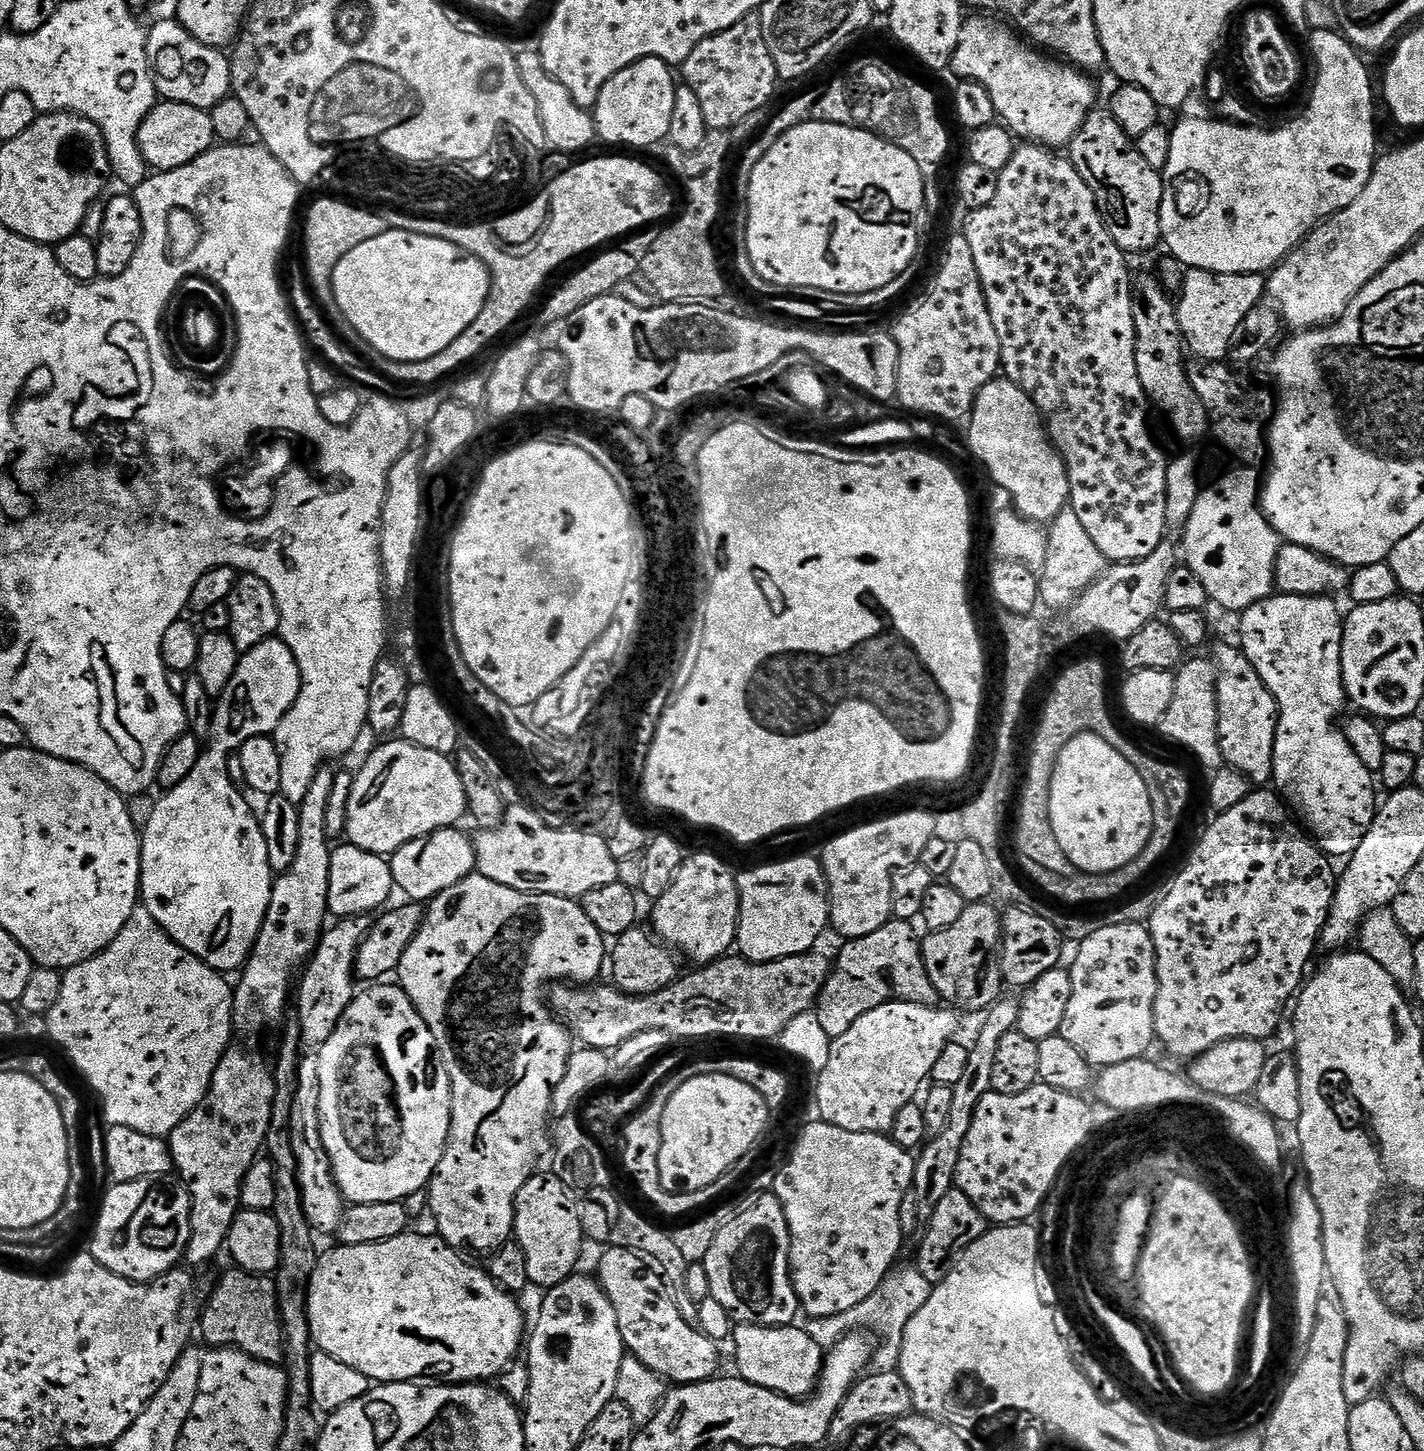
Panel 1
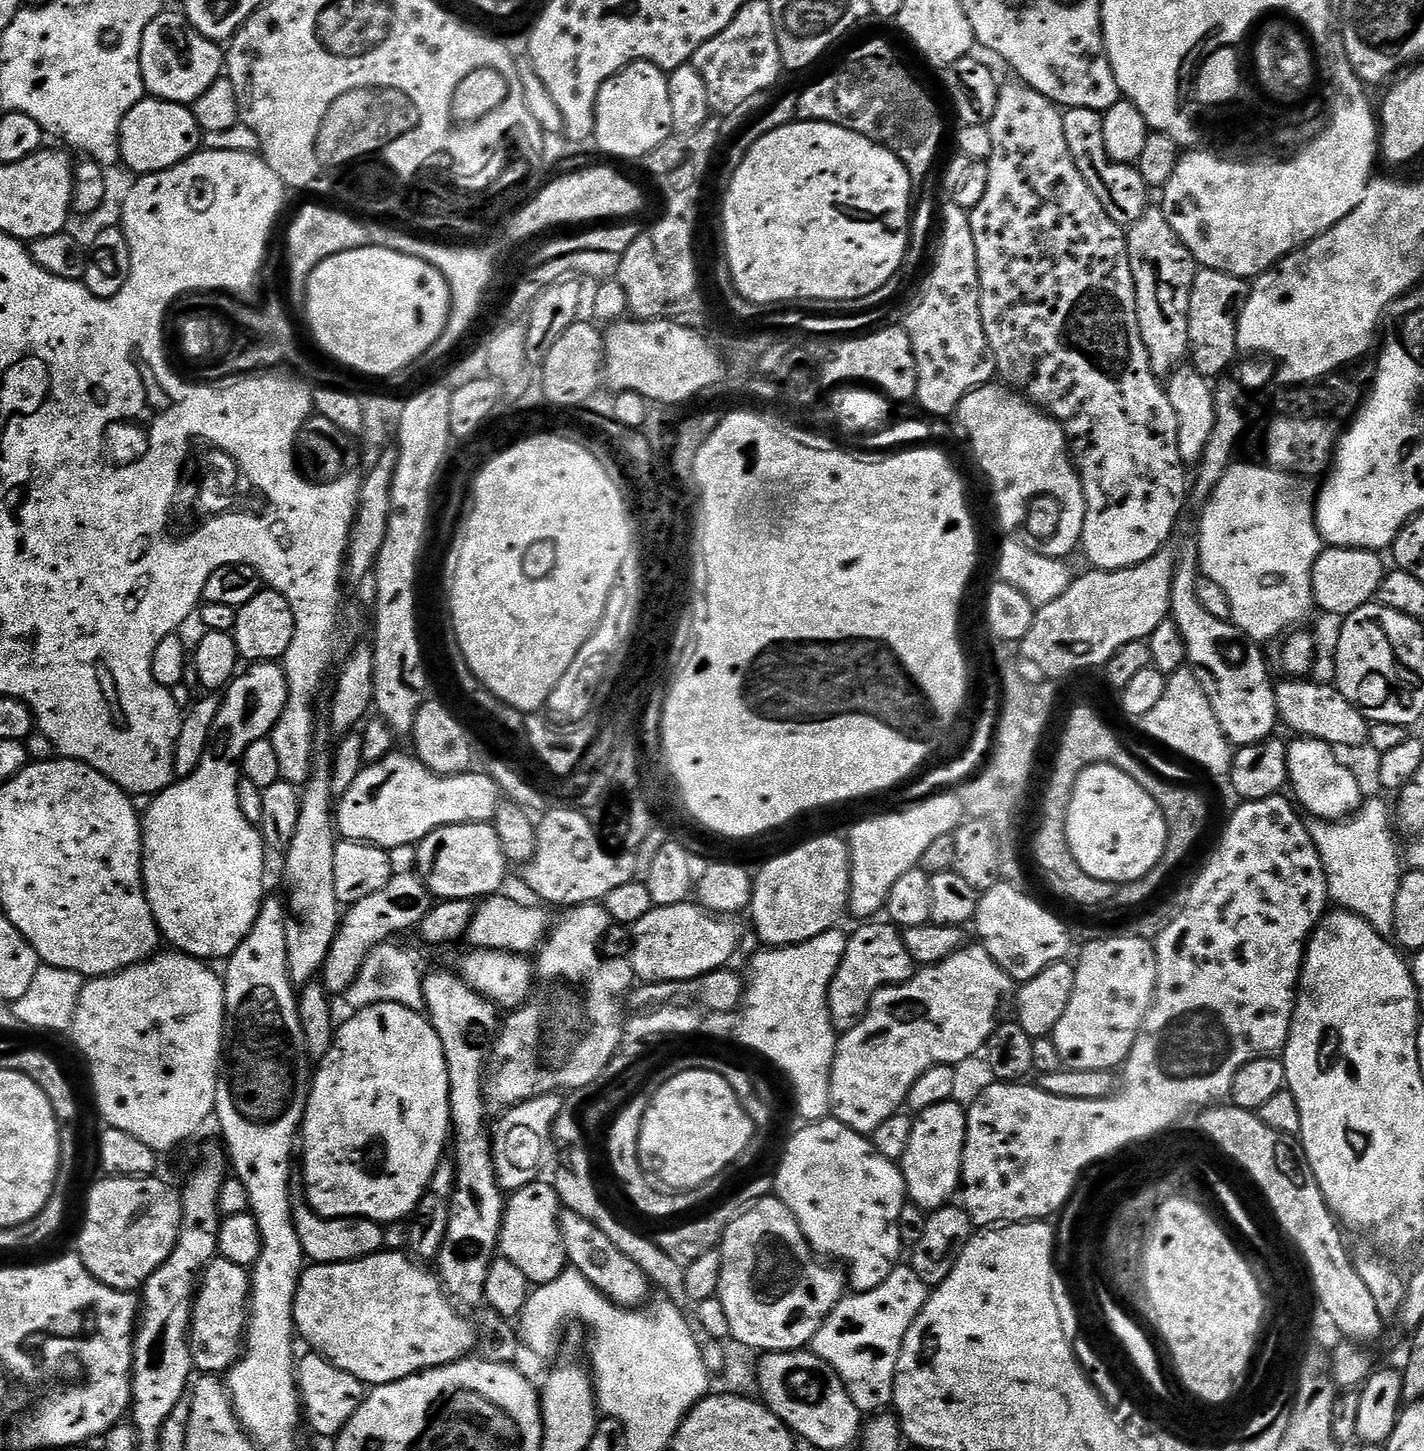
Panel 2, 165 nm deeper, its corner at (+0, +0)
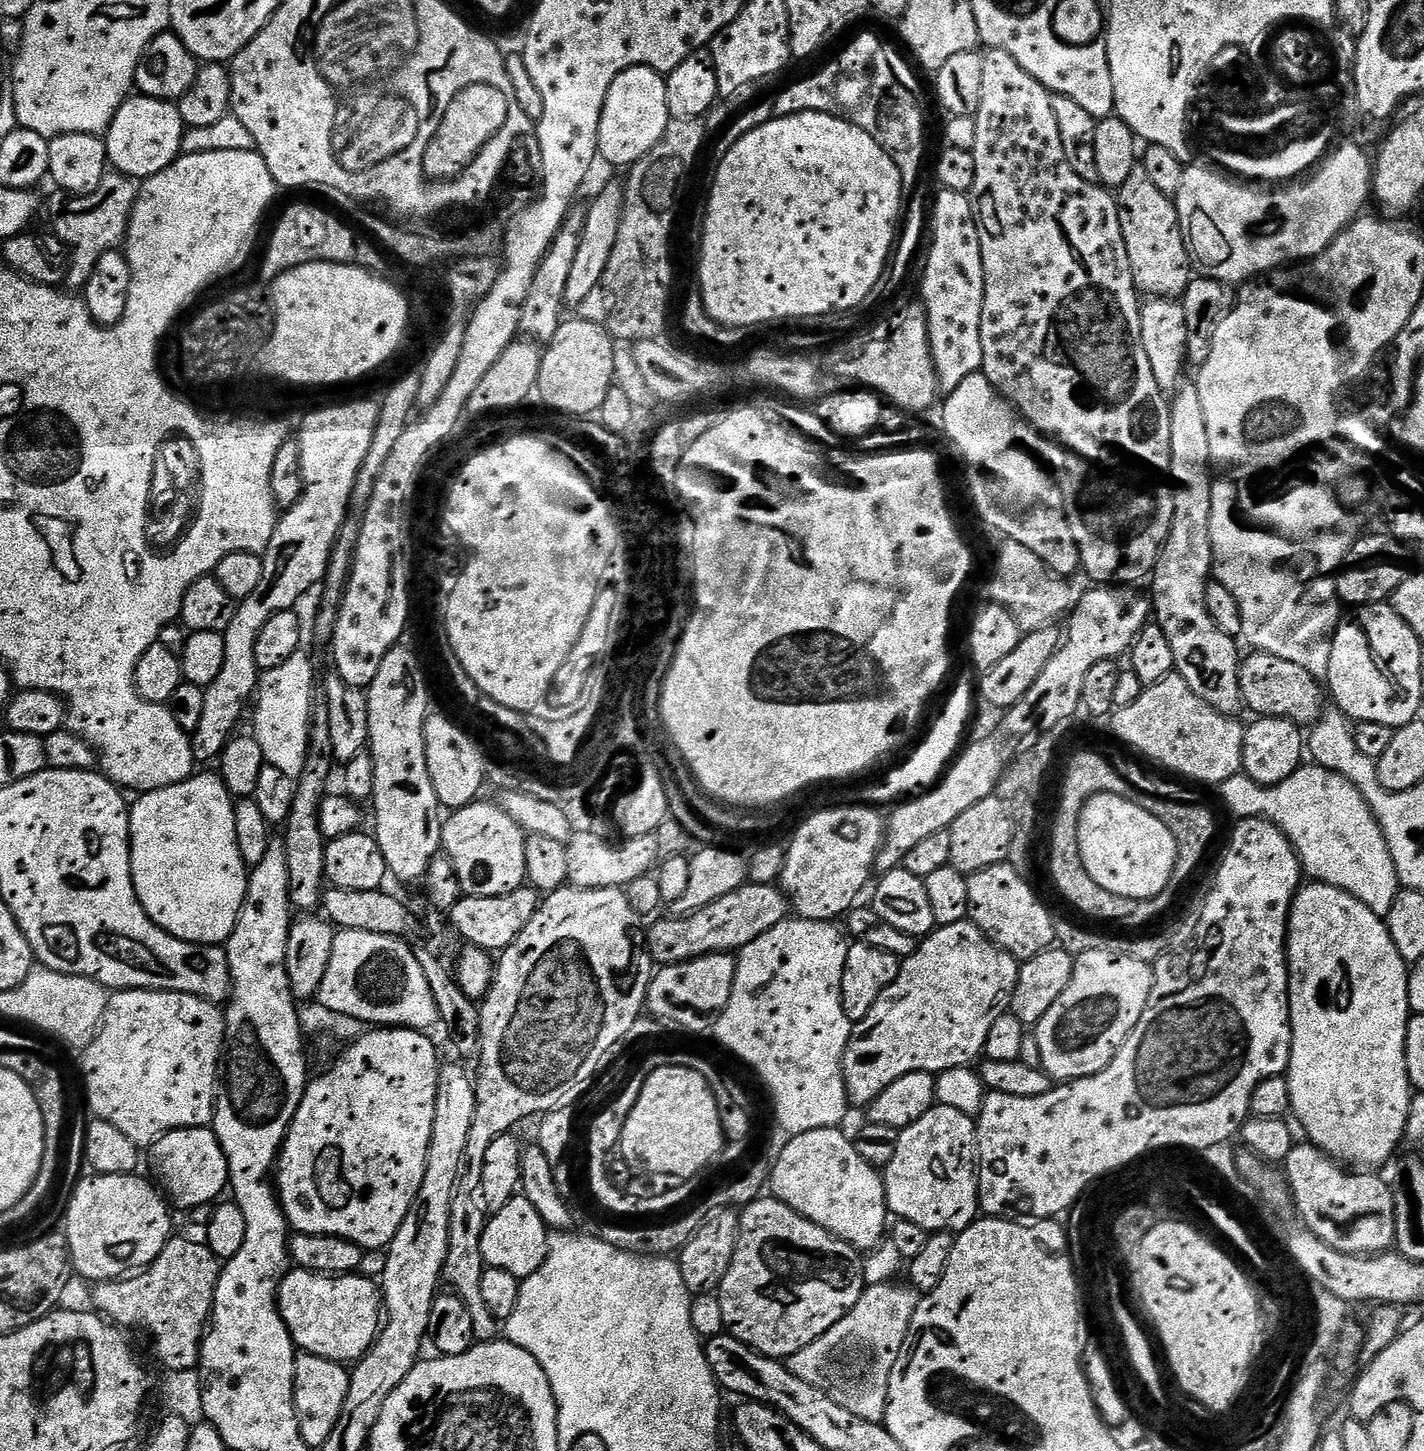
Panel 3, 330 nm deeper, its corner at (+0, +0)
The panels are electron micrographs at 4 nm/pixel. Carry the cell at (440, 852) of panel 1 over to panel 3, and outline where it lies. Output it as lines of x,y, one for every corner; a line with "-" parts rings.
473,802
455,809
444,820
443,855
450,858
460,891
466,896
501,896
525,887
526,833
500,808
499,803

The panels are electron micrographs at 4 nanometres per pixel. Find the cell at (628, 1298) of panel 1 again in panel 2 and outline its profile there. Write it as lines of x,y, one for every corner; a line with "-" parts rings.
567,1210
561,1211
560,1233
564,1239
569,1265
582,1273
602,1295
621,1306
644,1306
649,1303
648,1275
641,1270
638,1262
630,1262
630,1258
626,1258
626,1254
622,1254
622,1250
618,1250
618,1246
614,1246
614,1242
610,1242
606,1234
602,1234
602,1230
594,1226
594,1222
590,1222
590,1218
582,1218
582,1214

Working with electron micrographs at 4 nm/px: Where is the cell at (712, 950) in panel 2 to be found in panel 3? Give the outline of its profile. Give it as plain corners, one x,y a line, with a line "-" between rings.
746,882
738,890
710,902
702,910
688,916
673,915
672,920
660,920
646,932
646,947
657,965
677,964
705,956
711,952
735,953
754,938
762,938
766,930
774,930
778,922
789,919
790,905
787,896
776,884

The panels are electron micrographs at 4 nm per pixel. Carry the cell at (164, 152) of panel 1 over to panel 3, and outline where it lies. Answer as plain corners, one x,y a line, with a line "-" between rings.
139,94
129,95
114,114
106,133
108,163
117,173
143,182
149,176
166,170
166,166
173,164
177,156
181,155
185,131
179,107
173,101

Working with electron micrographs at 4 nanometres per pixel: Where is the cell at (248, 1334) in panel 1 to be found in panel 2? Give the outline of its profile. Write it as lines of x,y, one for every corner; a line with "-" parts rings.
217,1258
204,1272
196,1293
196,1305
192,1307
192,1363
200,1374
220,1374
232,1367
242,1355
248,1331
248,1313
252,1298
252,1278
249,1269
234,1262

